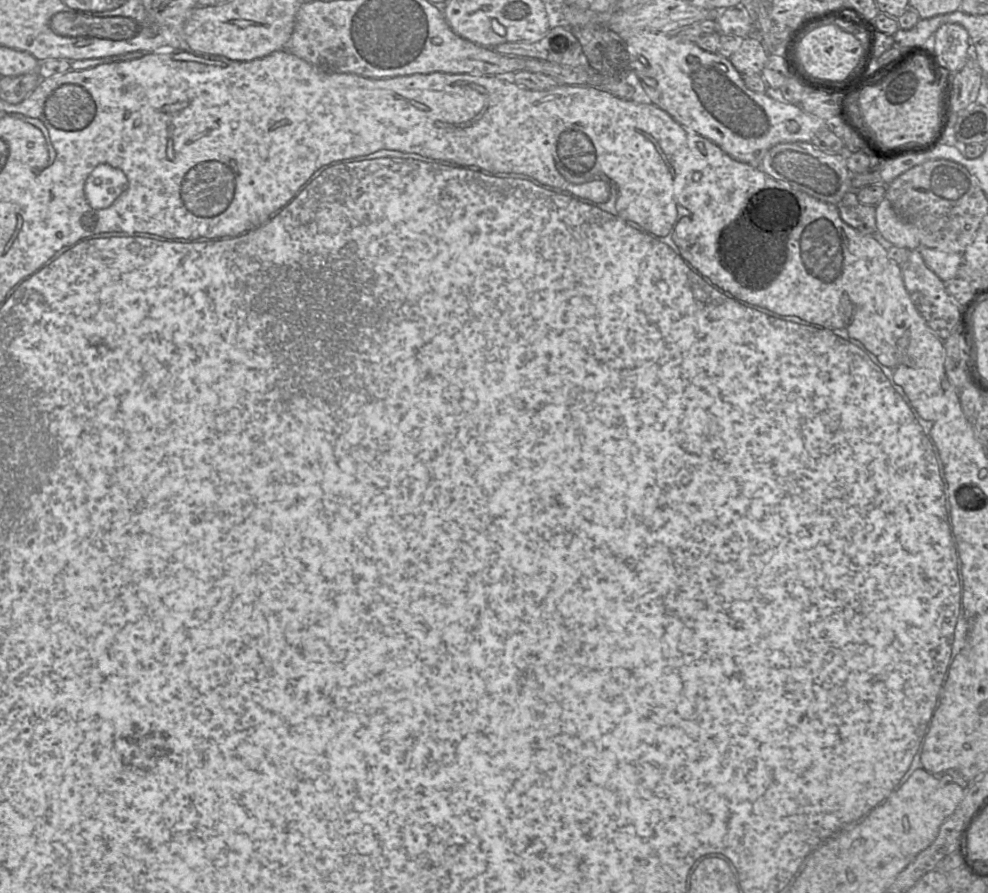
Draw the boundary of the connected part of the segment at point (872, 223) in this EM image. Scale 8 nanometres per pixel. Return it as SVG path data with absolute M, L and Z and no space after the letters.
M849 192L836 205L841 219L863 235L877 235L875 207L860 204Z

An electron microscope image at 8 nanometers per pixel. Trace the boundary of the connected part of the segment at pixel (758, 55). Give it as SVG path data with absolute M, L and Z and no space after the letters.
M757 36L743 38L740 47L729 56L729 61L742 75L761 75L769 54Z

